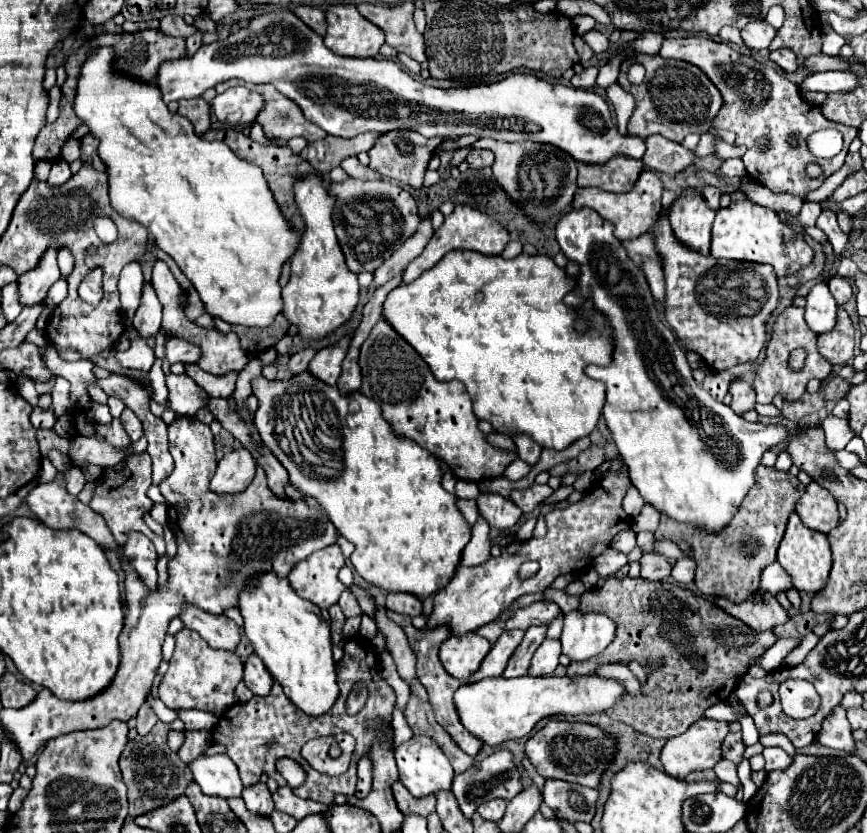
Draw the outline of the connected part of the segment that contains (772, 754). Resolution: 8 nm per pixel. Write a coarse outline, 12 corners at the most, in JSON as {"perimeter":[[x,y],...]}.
{"perimeter":[[763,748],[765,772],[783,770],[791,756],[781,748]]}

